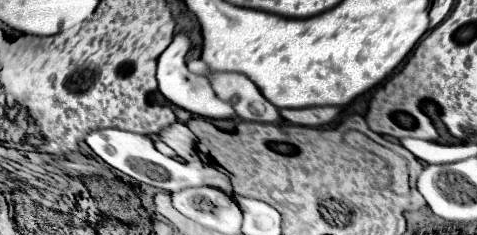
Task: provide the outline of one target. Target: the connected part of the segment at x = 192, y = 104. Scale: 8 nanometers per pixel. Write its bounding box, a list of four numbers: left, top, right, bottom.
[157,32,235,119]

